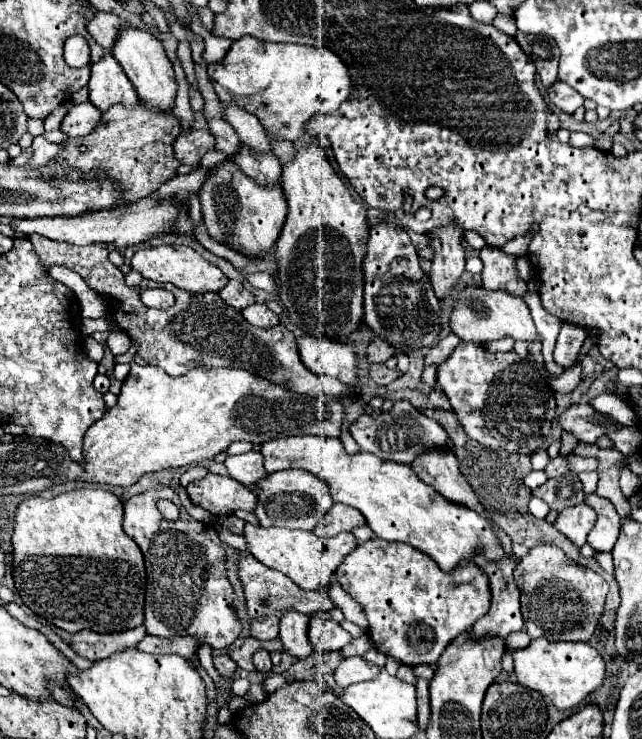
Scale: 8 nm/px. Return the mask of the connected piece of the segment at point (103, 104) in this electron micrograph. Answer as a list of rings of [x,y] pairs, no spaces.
[[[106,55],[92,65],[92,75],[88,81],[88,101],[100,111],[106,111],[116,103],[138,105],[138,95],[130,79],[112,55]]]

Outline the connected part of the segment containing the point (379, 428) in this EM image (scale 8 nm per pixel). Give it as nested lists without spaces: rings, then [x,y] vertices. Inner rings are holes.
[[[396,401],[390,411],[386,411],[380,417],[370,417],[370,415],[360,415],[352,425],[350,425],[350,435],[354,441],[360,445],[362,451],[374,453],[380,459],[388,461],[398,461],[398,463],[410,463],[418,457],[418,453],[434,449],[434,445],[442,445],[442,449],[450,449],[448,437],[442,427],[436,425],[436,421],[428,419],[424,413],[420,413],[416,407],[412,407],[408,401]]]

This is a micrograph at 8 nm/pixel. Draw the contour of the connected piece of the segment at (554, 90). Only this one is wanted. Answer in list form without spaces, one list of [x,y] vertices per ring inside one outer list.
[[[556,81],[554,85],[550,85],[548,97],[558,109],[562,109],[566,113],[574,113],[584,103],[582,95],[578,91],[574,91],[572,87],[568,87],[566,83],[562,83],[562,81]]]

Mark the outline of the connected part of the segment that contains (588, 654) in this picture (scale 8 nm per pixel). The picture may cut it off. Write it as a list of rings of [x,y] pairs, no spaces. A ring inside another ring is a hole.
[[[534,639],[526,649],[512,653],[518,683],[548,697],[558,711],[580,705],[592,691],[600,689],[606,677],[604,659],[588,643],[550,643],[546,639]]]

